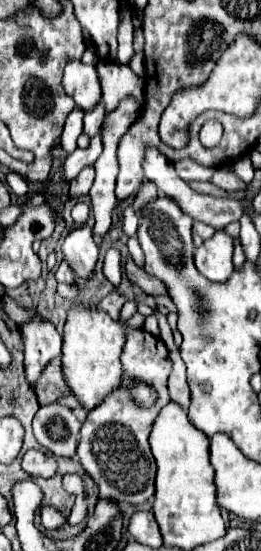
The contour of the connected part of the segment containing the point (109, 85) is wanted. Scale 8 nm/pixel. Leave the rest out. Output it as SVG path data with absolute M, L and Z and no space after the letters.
M102 60L95 67L102 84L106 110L116 108L124 96L131 95L139 102L137 118L144 106L145 82L140 81L140 76L130 66L124 66L112 60Z

